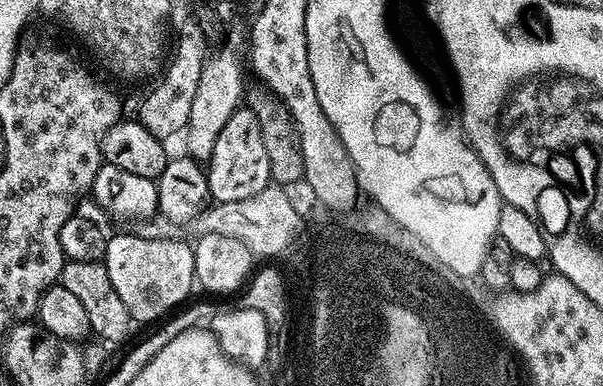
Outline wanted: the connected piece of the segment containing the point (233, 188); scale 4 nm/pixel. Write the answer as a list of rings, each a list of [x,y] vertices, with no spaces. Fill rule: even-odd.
[[[241,106],[225,122],[225,130],[217,137],[217,146],[205,168],[207,191],[216,204],[221,202],[241,202],[253,198],[271,183],[269,153],[265,150],[265,138],[261,134],[261,122],[254,107]]]

